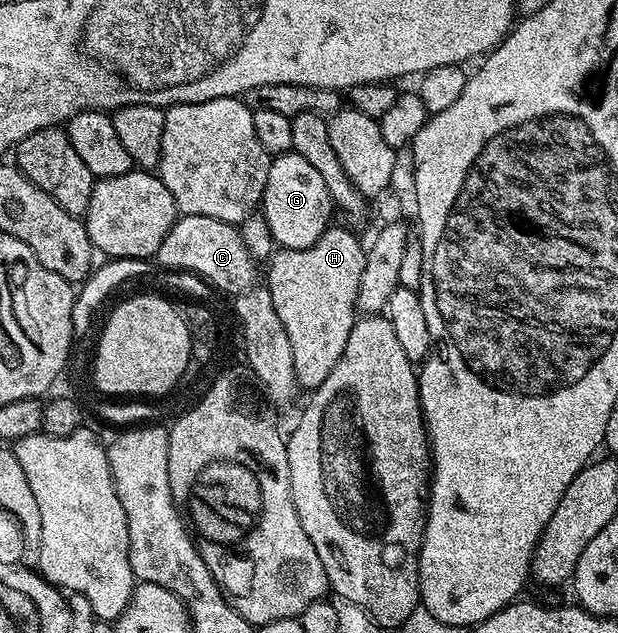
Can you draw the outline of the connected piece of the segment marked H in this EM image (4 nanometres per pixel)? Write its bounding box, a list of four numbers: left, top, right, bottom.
[267,224,366,392]

